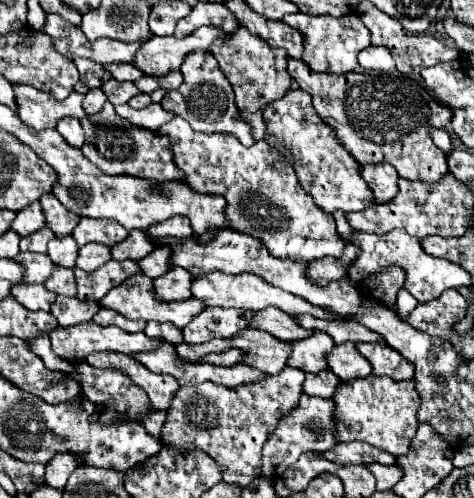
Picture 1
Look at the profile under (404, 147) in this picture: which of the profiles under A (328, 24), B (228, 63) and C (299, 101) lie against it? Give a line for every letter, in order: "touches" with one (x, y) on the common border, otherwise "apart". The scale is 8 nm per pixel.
A: touches (324, 72)
B: touches (289, 72)
C: touches (328, 125)

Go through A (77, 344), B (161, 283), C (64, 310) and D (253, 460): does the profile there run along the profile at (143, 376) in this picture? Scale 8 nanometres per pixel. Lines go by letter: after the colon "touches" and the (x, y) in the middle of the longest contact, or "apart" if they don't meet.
A: touches (109, 350)
B: apart
C: apart
D: touches (173, 398)

